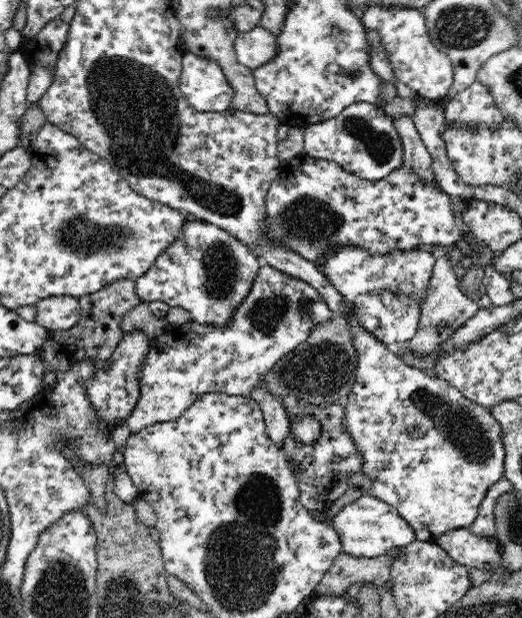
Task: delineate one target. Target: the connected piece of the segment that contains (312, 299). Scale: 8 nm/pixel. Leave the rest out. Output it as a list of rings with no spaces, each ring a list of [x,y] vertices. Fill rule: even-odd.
[[[262,262],[249,295],[235,309],[229,325],[211,327],[191,321],[174,326],[170,323],[159,338],[151,340],[149,353],[141,367],[139,399],[133,413],[127,417],[126,424],[132,433],[135,433],[148,425],[175,421],[202,393],[249,396],[250,391],[263,383],[264,375],[270,372],[286,353],[307,341],[311,330],[317,324],[322,324],[333,317],[335,315],[332,309],[311,284]]]

